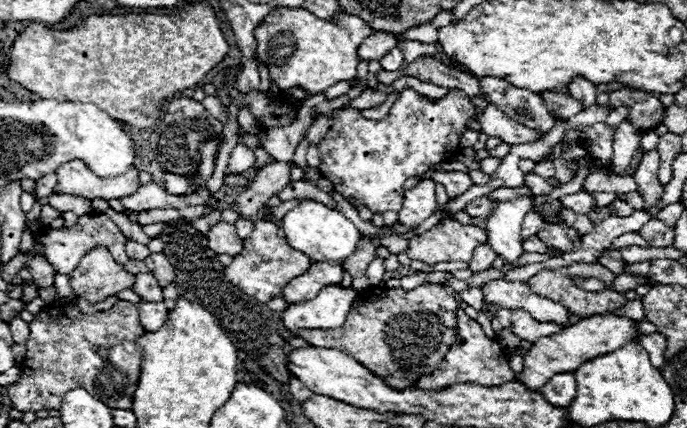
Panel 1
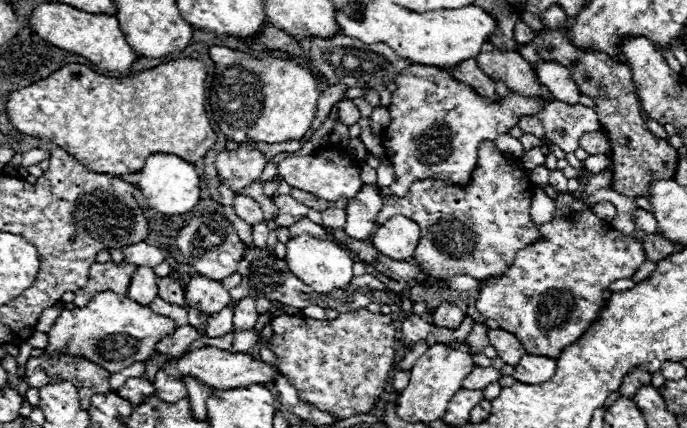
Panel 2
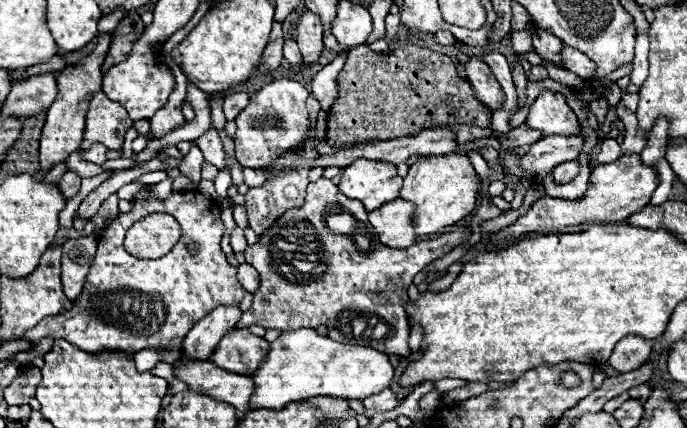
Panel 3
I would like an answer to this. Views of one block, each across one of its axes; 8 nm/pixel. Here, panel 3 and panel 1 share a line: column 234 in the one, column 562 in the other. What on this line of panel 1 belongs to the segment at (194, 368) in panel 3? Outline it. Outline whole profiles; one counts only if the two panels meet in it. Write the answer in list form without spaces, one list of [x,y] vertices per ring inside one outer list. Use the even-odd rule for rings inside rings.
[[[556,374],[550,378],[548,384],[542,386],[540,394],[556,408],[568,408],[576,394],[576,380],[574,374]]]

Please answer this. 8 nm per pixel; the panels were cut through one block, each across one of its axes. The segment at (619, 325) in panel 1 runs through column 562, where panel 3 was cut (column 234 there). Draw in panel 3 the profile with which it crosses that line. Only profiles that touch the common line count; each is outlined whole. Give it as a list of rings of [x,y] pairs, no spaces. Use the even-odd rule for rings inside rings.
[[[248,328],[228,332],[216,346],[212,362],[228,372],[252,374],[262,360],[266,358],[268,342],[260,336],[254,336]]]

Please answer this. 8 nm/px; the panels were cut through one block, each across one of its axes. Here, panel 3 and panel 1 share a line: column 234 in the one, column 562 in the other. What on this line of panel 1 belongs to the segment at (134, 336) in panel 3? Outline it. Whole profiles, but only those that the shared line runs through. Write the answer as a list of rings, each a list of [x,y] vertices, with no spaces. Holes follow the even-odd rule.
[[[574,262],[570,266],[564,266],[560,270],[542,270],[538,272],[536,276],[532,276],[528,280],[528,286],[536,292],[536,294],[542,294],[544,298],[550,298],[562,306],[566,306],[572,314],[578,314],[578,316],[588,316],[588,314],[602,314],[602,312],[612,312],[616,308],[620,308],[624,302],[626,302],[626,296],[624,294],[618,294],[614,290],[602,290],[602,292],[584,292],[580,288],[576,288],[570,280],[570,276],[594,276],[594,278],[602,278],[604,282],[612,282],[614,274],[604,268],[602,264],[594,262],[594,264],[580,264],[580,262]]]

